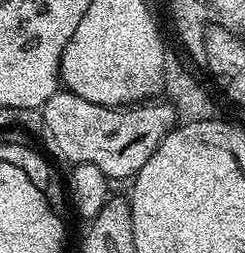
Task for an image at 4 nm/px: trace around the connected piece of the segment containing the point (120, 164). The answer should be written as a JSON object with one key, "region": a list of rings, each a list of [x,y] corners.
{"region":[[[57,89],[42,108],[44,114],[44,139],[48,147],[60,159],[65,159],[68,165],[85,163],[102,169],[102,173],[109,180],[131,180],[150,161],[154,149],[177,126],[176,111],[168,103],[156,103],[157,101],[145,101],[139,105],[126,107],[107,107],[98,105],[94,101],[86,101],[86,97],[78,97],[74,92],[67,89]]]}

